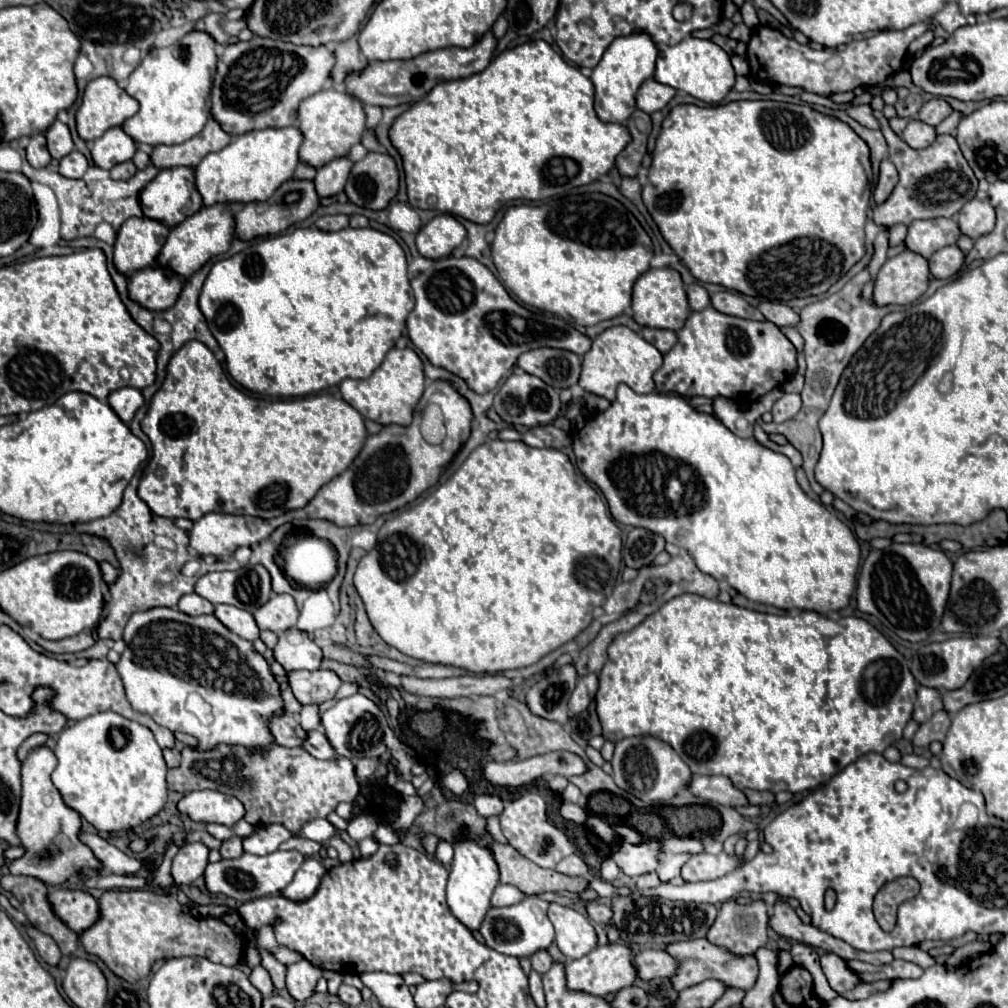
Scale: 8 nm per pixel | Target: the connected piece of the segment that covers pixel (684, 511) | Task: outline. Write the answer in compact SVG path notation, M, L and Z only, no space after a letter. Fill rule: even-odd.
M621 383L617 387L615 401L611 401L611 405L603 413L589 417L585 421L585 427L579 429L577 433L573 433L573 453L575 453L575 461L577 461L579 471L603 491L603 495L609 503L611 517L615 521L619 521L623 525L631 525L631 527L649 529L651 533L661 535L665 541L687 549L689 555L695 559L699 571L703 571L705 575L711 575L717 581L727 581L733 589L737 589L747 599L767 603L767 605L773 605L779 609L811 609L811 611L817 611L823 615L827 611L839 611L839 609L847 607L849 597L855 589L855 573L857 573L859 557L861 557L859 543L857 543L855 535L851 533L851 529L835 513L827 511L821 503L813 501L811 497L807 497L801 491L801 487L795 481L795 467L791 465L789 457L785 457L783 453L773 451L769 447L763 447L753 437L751 439L737 437L713 415L695 411L685 397L657 393L657 391L647 393L647 395L639 395L631 387Z

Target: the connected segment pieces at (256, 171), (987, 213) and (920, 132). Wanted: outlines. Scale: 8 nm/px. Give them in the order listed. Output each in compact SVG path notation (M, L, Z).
M267 127L253 129L249 133L233 137L233 141L217 151L205 155L205 159L195 167L195 183L205 205L215 203L247 203L247 201L267 201L271 193L287 179L293 177L299 163L299 145L303 133L297 127Z
M973 197L967 205L963 205L955 219L959 221L959 229L971 239L975 239L991 233L991 229L995 227L995 209L989 199Z
M911 119L909 125L905 127L901 139L913 147L913 149L925 149L929 147L933 141L935 141L937 133L935 133L935 127L923 123L923 121L917 121L917 119Z

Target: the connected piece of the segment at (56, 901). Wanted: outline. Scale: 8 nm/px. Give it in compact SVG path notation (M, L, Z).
M57 889L49 893L49 901L61 921L65 921L75 933L87 931L99 919L99 903L87 891Z

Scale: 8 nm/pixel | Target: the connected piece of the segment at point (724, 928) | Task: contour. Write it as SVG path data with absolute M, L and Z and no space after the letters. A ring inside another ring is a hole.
M727 901L721 905L707 939L733 955L755 955L767 943L767 921L769 909L765 903L735 905L735 901Z

